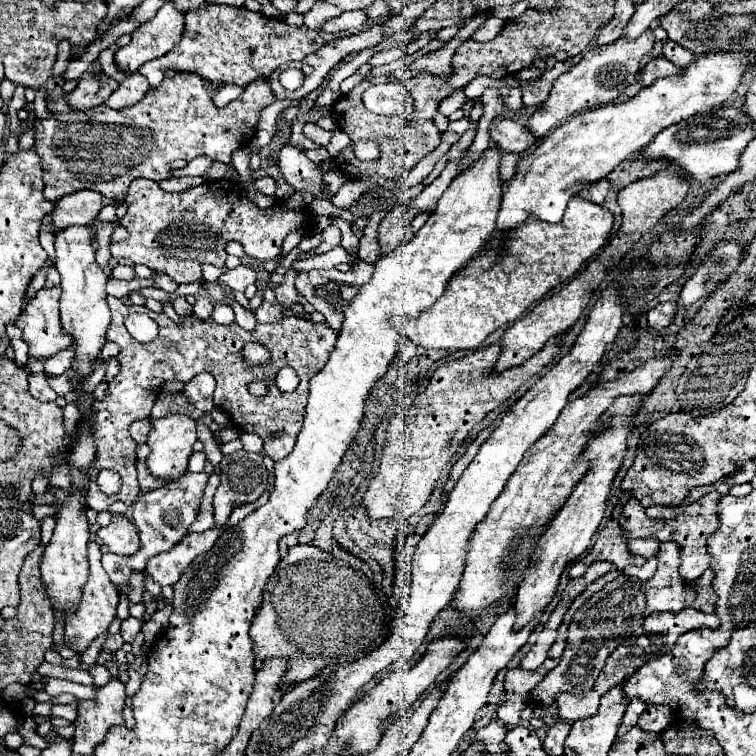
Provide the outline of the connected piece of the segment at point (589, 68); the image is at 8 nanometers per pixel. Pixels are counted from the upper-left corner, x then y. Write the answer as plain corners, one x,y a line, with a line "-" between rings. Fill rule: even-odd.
646,30
646,34
628,40
628,38
618,38
612,44
606,46
596,46
590,48
584,58
570,68
570,72
558,76
558,80
552,86
552,92
548,100
542,104
540,110
536,110
530,120
528,120
528,130
536,136
542,138
546,136
556,124
562,124
568,120
572,114
588,108
598,108
604,106
612,100
616,100
628,86
634,84
636,74
640,70
640,60
652,50
654,46
654,34
652,30

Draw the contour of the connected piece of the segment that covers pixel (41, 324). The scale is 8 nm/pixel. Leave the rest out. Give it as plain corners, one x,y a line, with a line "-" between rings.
58,286
52,290
44,288
24,306
14,322
22,330
22,340
28,344
28,356
36,360
52,358
72,344
70,336
62,334
58,300

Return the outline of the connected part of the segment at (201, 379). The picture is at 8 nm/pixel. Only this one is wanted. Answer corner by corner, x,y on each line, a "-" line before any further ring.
198,374
194,376
186,386
184,386
184,396
188,398
190,404
194,404
196,408
200,408
202,412
210,412
214,410
214,400
212,400
212,392
214,392
214,378
210,378
210,374

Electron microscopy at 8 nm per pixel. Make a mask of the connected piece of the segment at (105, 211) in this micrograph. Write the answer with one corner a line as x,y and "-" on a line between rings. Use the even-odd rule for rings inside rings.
115,201
112,204
103,207
95,220
109,221
119,224
120,221
115,215
117,206
118,202

